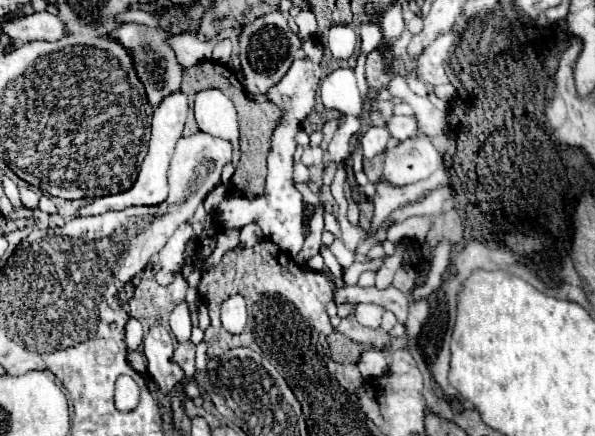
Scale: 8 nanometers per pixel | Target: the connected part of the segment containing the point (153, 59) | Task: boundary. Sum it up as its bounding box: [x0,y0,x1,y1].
[109,22,183,108]

